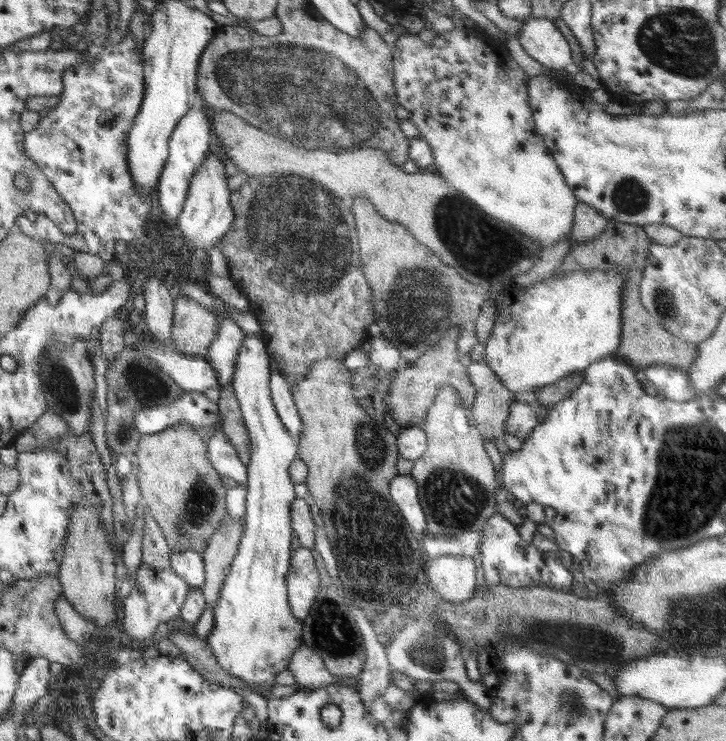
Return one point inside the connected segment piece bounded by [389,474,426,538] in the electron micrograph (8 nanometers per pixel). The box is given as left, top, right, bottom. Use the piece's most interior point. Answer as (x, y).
(403, 489)

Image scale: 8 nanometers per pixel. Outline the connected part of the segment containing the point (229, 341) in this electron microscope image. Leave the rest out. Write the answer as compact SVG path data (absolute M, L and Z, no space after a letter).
M214 312L214 316L220 321L220 327L204 358L216 369L218 387L222 388L231 384L237 366L238 350L248 334L230 316L226 318L220 312Z

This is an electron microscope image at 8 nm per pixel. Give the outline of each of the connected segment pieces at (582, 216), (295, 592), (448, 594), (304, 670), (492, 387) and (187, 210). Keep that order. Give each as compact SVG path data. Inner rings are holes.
M578 202L575 208L574 225L570 236L578 243L592 240L602 234L609 224L609 220L601 216L592 206Z
M300 547L293 551L287 575L287 600L296 618L304 620L320 591L319 571L313 551Z
M450 554L429 562L424 568L426 578L440 601L461 604L474 597L477 581L472 557Z
M305 644L294 652L288 664L288 670L294 676L298 686L302 686L302 690L314 691L341 683L337 675L326 669L320 656Z
M486 360L472 362L467 368L478 396L470 408L475 427L486 442L504 438L513 392L500 383Z
M209 155L209 158L198 168L194 174L188 194L182 208L182 213L177 219L178 228L190 248L194 250L210 250L214 248L220 238L230 230L233 224L234 214L230 204L231 191L228 188L228 177L224 172L224 164L215 156Z

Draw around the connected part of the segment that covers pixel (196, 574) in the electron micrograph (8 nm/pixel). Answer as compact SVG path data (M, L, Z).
M200 551L171 552L171 570L192 588L201 587L205 582L205 565Z

